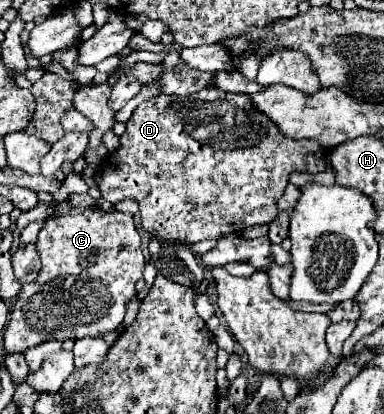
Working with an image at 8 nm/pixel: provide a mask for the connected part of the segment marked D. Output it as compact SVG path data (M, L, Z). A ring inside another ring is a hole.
M207 86L205 90L199 90L197 94L189 94L187 100L177 102L177 98L165 98L165 94L155 96L143 104L137 106L137 110L133 112L133 116L127 122L127 130L121 136L121 146L105 158L103 168L101 168L101 182L99 182L99 190L103 194L105 200L109 202L121 202L125 198L135 198L139 204L139 214L141 214L141 230L147 232L151 238L157 234L165 240L171 242L183 242L183 244L195 244L207 238L221 238L225 234L239 234L249 226L255 224L269 224L273 222L273 218L279 214L277 210L277 198L283 194L283 190L289 184L289 174L291 172L321 172L325 170L325 148L317 142L317 140L293 140L293 138L285 138L277 126L265 118L261 112L257 112L249 98L245 94L233 94L233 92L223 92L217 90L215 86Z

